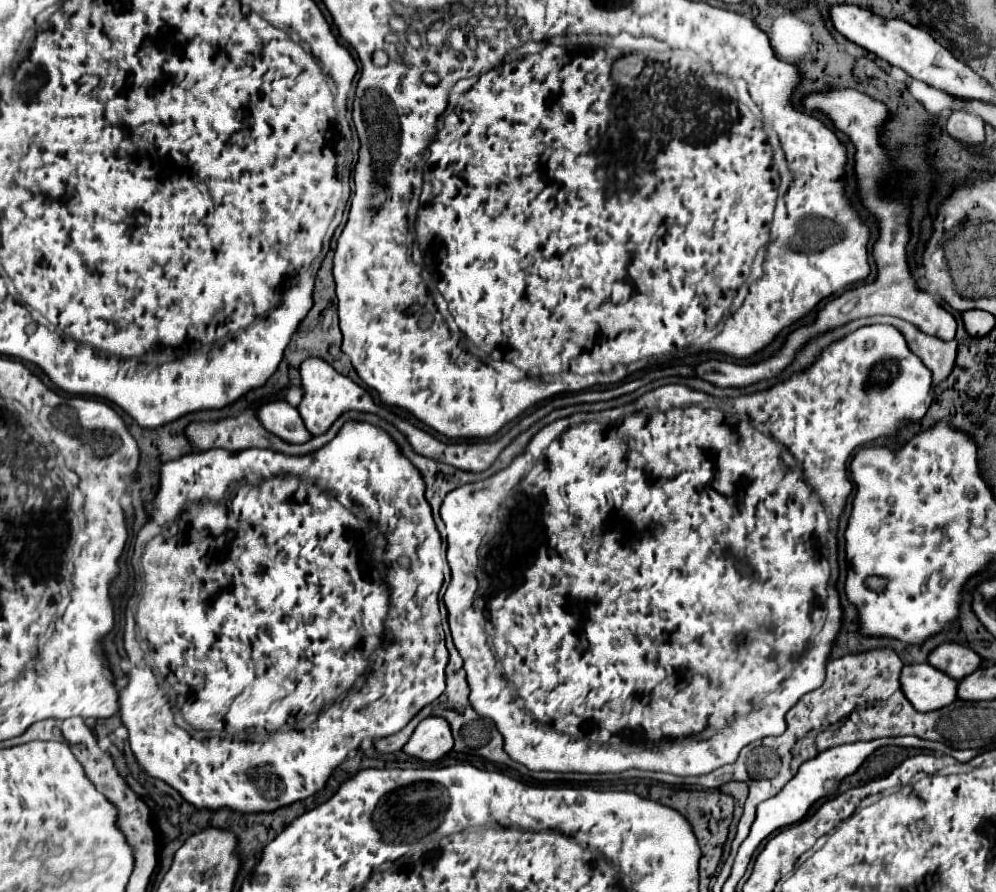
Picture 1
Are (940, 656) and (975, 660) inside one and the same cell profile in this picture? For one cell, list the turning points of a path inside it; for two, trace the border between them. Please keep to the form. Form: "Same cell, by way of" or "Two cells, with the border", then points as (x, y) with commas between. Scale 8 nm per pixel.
Same cell, by way of (968, 654)

